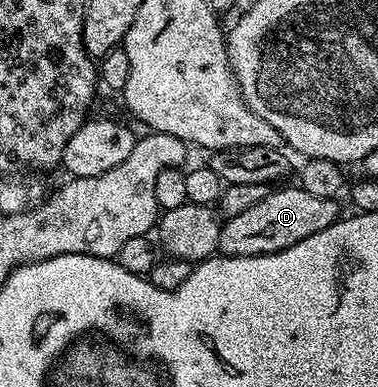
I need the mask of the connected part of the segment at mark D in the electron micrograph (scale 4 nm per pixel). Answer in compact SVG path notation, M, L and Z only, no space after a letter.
M300 185L284 186L270 189L269 194L257 204L251 204L247 212L239 212L239 216L224 219L217 244L222 255L274 254L283 248L291 248L291 244L299 244L299 240L307 240L307 236L315 236L315 232L323 232L323 228L338 221L338 199L319 200L319 196L311 196L311 192L301 189Z

